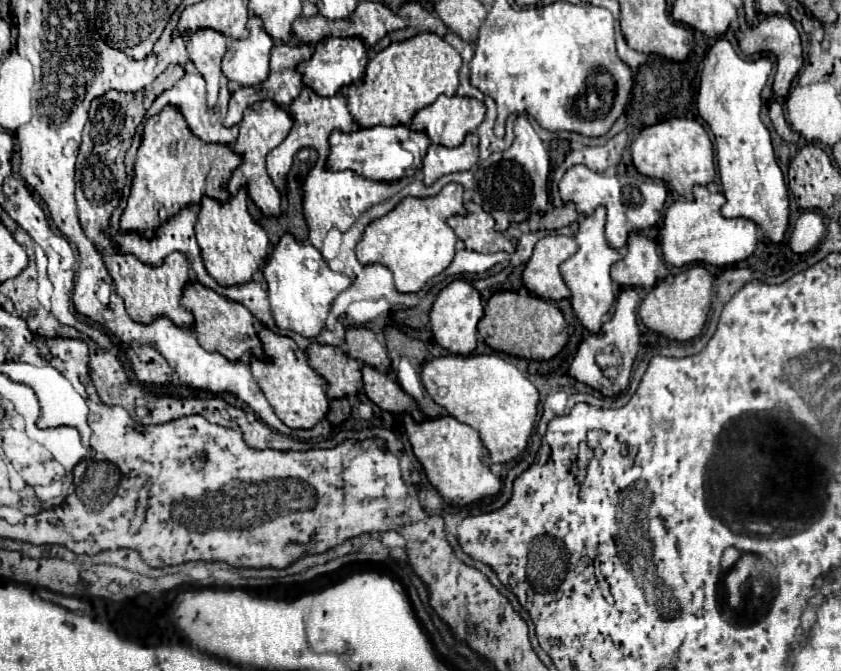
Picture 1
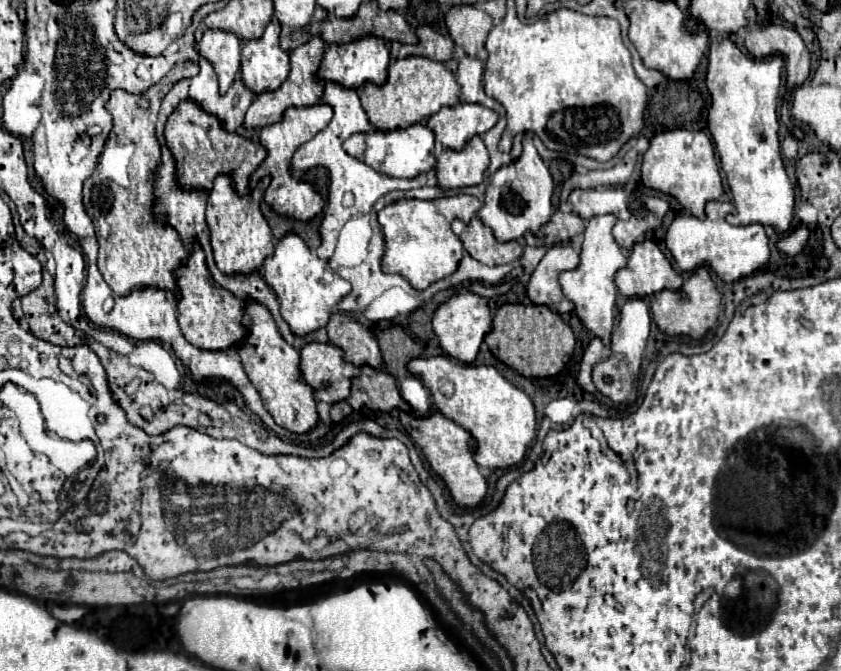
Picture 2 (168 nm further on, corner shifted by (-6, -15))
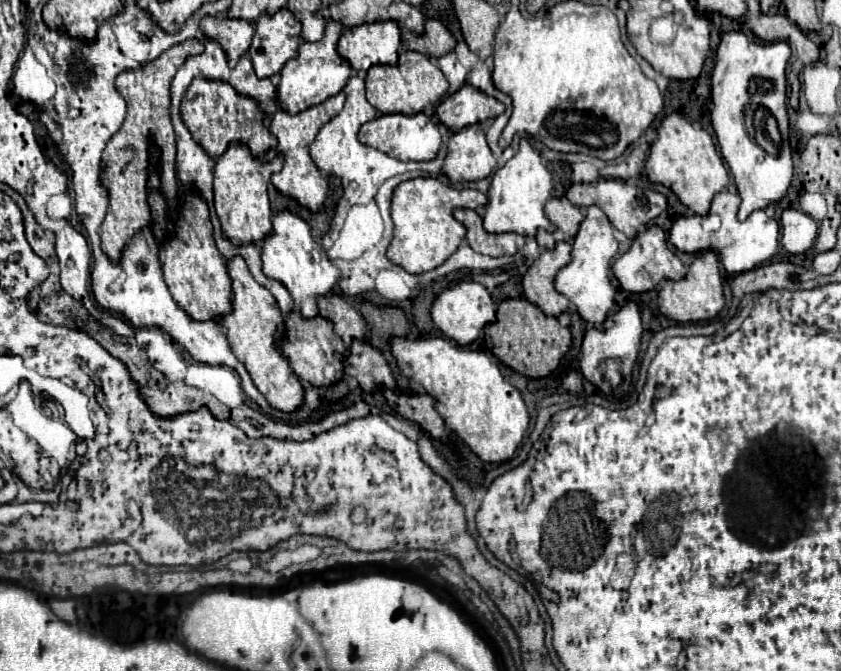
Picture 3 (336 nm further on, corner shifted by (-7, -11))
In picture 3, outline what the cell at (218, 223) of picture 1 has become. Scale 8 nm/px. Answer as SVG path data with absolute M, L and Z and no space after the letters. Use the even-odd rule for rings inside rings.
M230 145L214 167L214 207L220 219L222 235L232 245L250 245L272 235L272 211L268 203L270 165L254 159L244 145Z

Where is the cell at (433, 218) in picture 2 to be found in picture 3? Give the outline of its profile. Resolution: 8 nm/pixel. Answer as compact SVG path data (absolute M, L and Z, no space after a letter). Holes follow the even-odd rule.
M412 179L400 183L392 195L392 221L394 221L394 239L388 247L388 259L394 265L404 267L408 273L420 275L440 267L464 241L466 229L454 219L452 211L456 207L476 209L486 205L488 197L474 189L454 189L438 179Z

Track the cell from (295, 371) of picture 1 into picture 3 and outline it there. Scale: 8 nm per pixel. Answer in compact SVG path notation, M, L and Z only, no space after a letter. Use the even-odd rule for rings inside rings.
M234 257L228 263L228 273L232 277L234 299L232 299L232 313L222 319L222 325L226 327L230 349L246 365L254 385L266 397L270 407L284 413L292 413L304 403L304 387L290 369L290 365L286 363L282 351L278 349L278 339L282 339L286 331L284 331L284 317L276 305L276 299L268 289L264 289L254 281L242 257Z

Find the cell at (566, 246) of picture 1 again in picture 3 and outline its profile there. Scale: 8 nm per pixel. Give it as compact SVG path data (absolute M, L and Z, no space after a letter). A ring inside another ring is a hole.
M558 241L556 247L544 251L524 275L522 281L524 297L530 303L538 305L546 315L558 317L564 311L568 311L570 301L554 289L554 277L570 261L572 261L572 245L570 243L564 245L564 241Z

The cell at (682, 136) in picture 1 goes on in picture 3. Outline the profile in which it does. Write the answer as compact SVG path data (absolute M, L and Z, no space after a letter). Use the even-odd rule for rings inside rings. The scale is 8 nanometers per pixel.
M672 113L662 121L658 139L650 147L646 175L654 183L670 187L678 195L678 199L696 215L706 215L712 197L724 191L728 185L728 171L722 163L722 157L714 145L712 135L678 113Z

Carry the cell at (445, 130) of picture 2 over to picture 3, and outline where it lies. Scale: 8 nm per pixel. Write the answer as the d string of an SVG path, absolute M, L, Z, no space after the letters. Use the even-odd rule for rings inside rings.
M464 85L436 107L438 123L446 125L452 133L458 133L474 123L484 123L502 113L504 105L500 101L482 95L482 91L474 91L470 85Z

